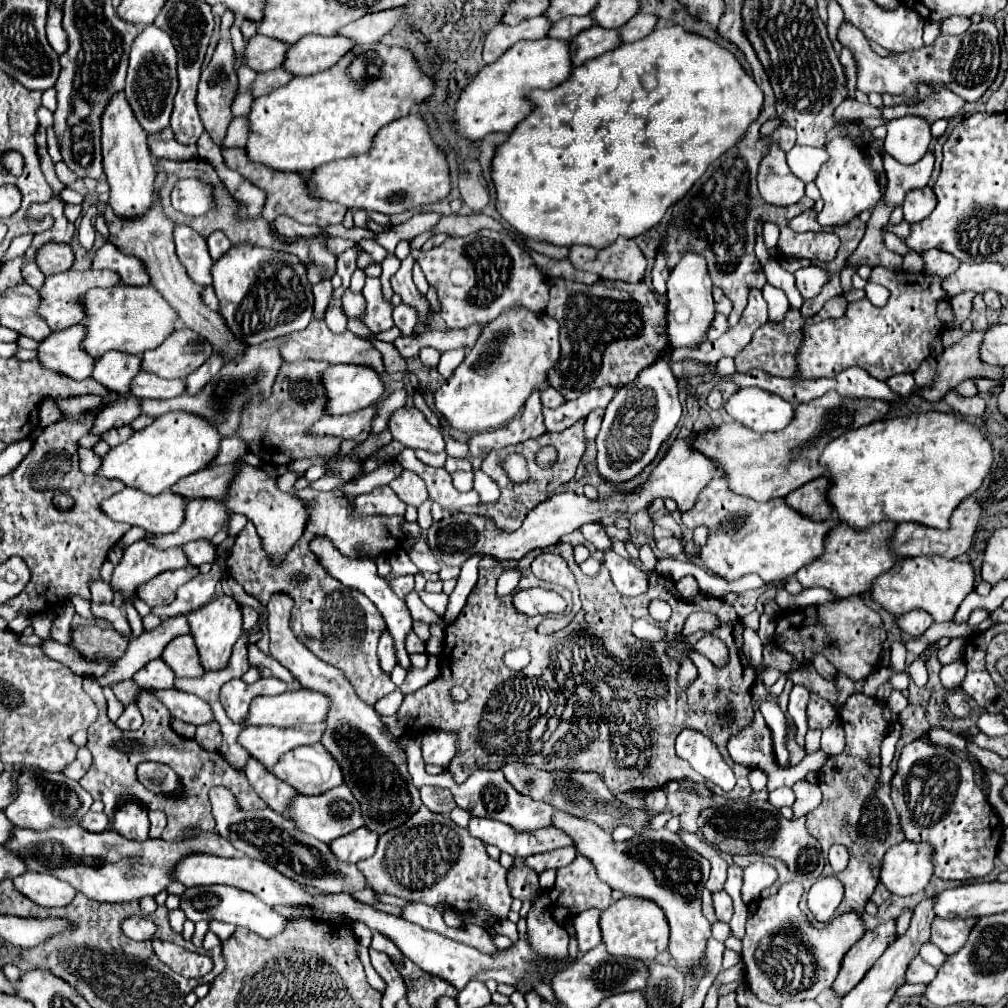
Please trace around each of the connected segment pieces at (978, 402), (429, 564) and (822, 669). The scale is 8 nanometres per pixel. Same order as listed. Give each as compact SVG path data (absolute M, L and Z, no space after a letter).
M949 392L943 400L955 412L963 416L983 416L985 414L985 400L981 396L961 396L957 392Z
M411 552L409 554L413 564L421 570L421 572L439 572L439 562L431 556L431 554L417 554L417 552Z
M817 654L811 664L815 666L815 670L817 670L825 680L833 680L833 678L835 678L835 666L833 666L825 656L819 656L819 654Z

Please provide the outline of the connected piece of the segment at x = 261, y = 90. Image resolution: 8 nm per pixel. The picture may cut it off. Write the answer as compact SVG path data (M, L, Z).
M275 68L271 72L263 72L263 74L257 74L257 80L253 84L253 96L263 96L263 94L269 94L273 90L277 90L279 86L285 86L287 82L293 80L293 74L283 70L283 68Z

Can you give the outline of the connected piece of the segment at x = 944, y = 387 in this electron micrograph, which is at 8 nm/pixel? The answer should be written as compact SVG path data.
M973 330L969 334L965 334L965 338L953 346L949 346L941 358L937 360L939 370L937 370L937 378L935 384L931 388L915 388L915 394L923 396L925 400L937 402L941 400L947 390L955 388L959 382L967 380L967 378L1001 378L1003 376L1003 366L993 366L981 360L979 356L979 348L983 344L987 330Z

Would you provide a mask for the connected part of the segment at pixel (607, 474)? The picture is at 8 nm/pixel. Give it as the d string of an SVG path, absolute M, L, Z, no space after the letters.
M663 360L639 372L639 376L623 386L605 410L601 430L597 434L595 470L605 484L625 484L639 476L657 456L661 444L671 436L681 420L679 386L673 372Z

